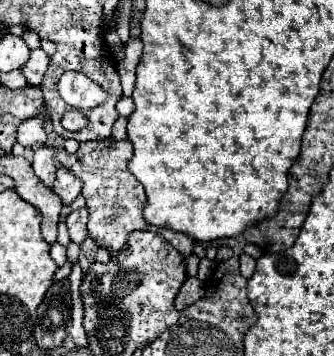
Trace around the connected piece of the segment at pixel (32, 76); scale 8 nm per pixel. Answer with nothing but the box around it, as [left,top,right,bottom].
[21,50,50,86]

